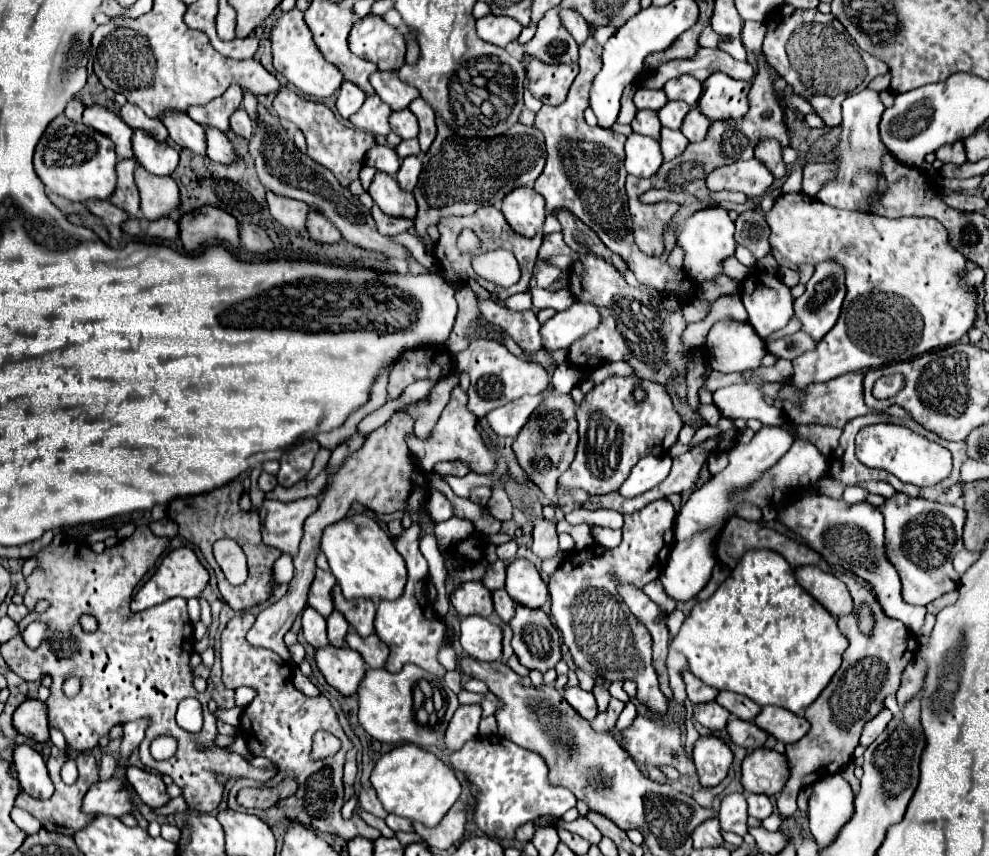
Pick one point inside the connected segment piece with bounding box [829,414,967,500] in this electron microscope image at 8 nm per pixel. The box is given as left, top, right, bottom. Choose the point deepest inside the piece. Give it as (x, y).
(843, 465)

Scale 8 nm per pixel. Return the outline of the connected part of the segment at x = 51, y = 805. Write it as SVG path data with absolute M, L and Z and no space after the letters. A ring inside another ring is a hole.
M77 780L73 786L55 784L55 794L49 800L35 800L27 794L21 794L17 796L15 806L35 816L45 830L75 834L93 820L93 816L81 814L81 798L93 782L97 780Z

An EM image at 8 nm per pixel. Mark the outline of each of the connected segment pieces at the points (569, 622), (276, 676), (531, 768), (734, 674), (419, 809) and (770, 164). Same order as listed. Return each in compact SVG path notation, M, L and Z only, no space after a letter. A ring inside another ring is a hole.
M655 500L645 508L625 514L623 542L609 550L601 544L591 544L583 550L573 550L563 564L549 578L549 588L553 596L551 616L555 626L561 630L567 648L573 654L575 664L597 678L631 678L637 684L637 698L653 714L665 716L669 712L669 700L659 690L657 672L651 662L651 634L637 620L635 614L621 602L621 598L611 598L611 578L609 574L619 574L621 580L641 588L651 580L657 580L663 568L653 568L659 552L665 550L665 532L673 534L675 508L669 500Z
M241 614L237 618L231 618L227 628L221 634L221 664L223 664L223 682L229 689L239 686L249 686L255 690L253 702L243 708L241 712L241 736L245 738L249 752L269 758L273 764L279 766L279 782L283 778L299 778L299 790L289 796L287 800L281 800L275 804L275 808L261 810L245 810L259 814L265 818L269 826L275 826L277 822L285 820L301 820L305 826L311 826L313 830L321 832L333 832L343 836L345 840L351 840L355 836L365 836L371 840L377 840L381 836L379 830L367 826L359 816L351 816L349 820L343 820L341 806L343 806L343 764L345 754L353 748L351 740L343 732L337 714L331 706L331 702L319 694L315 698L305 696L299 692L291 682L291 666L288 666L283 658L279 658L273 650L255 648L247 642L247 632L251 630L255 622L253 614ZM317 730L329 730L341 740L341 750L333 758L325 758L321 762L311 760L311 744L313 734Z
M475 738L469 740L457 754L451 754L451 766L461 770L475 786L481 788L481 798L475 806L475 824L487 834L497 838L513 838L515 830L541 816L561 818L577 804L577 798L561 788L549 786L547 766L539 754L533 754L505 738Z
M773 550L747 552L731 572L731 578L711 598L693 606L689 618L673 638L671 648L685 654L691 672L707 686L743 694L759 706L773 704L801 714L817 700L841 666L841 656L849 640L839 632L837 620L797 584L793 568L779 554L773 554Z
M401 744L383 754L373 768L371 784L387 812L413 822L423 822L425 826L437 826L461 794L461 782L457 780L455 770L439 760L433 752L413 744Z
M761 140L755 148L755 158L761 160L773 172L775 178L783 178L787 174L787 168L781 158L781 144L773 140Z

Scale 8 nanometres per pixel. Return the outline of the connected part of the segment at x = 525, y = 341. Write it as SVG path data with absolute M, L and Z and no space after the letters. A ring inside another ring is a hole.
M479 300L479 310L491 324L499 326L509 338L513 338L523 348L523 352L533 354L543 348L541 334L539 334L541 324L535 312L531 310L513 312L491 300Z

